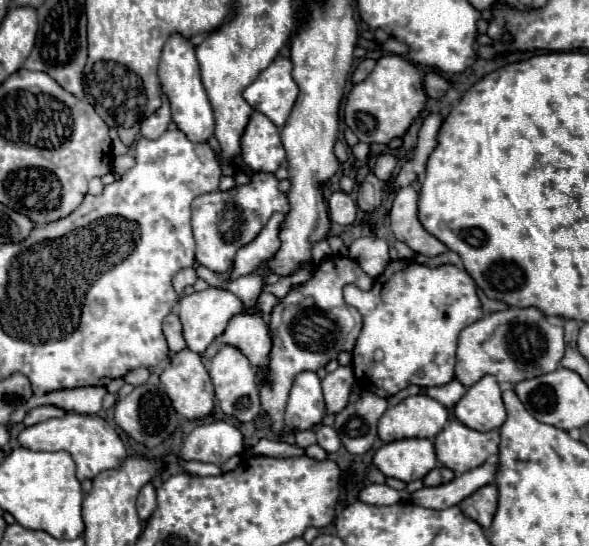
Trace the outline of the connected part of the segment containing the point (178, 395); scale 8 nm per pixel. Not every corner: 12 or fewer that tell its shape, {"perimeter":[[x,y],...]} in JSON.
{"perimeter":[[189,348],[167,360],[159,380],[183,418],[213,410],[213,384]]}

